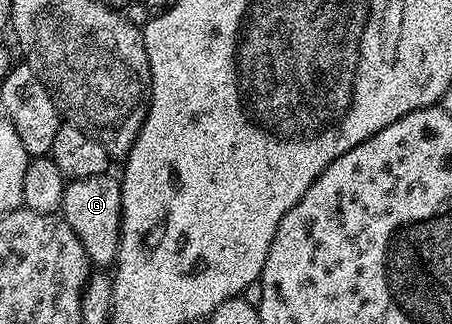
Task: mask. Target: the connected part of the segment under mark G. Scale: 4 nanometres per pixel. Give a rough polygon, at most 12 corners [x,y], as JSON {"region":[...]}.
{"region":[[117,175],[69,181],[60,215],[91,265],[117,261]]}

